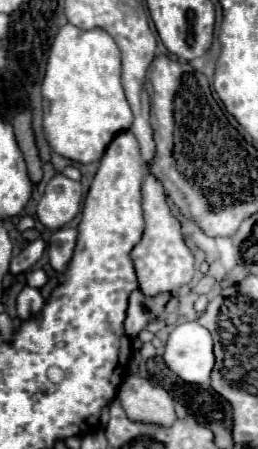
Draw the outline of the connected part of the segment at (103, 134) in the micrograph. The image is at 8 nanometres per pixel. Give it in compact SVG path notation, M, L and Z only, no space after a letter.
M70 23L62 25L54 37L50 47L46 75L42 81L42 97L44 97L44 135L50 147L76 163L92 163L100 161L108 143L122 131L132 127L132 111L124 97L124 89L120 83L120 49L114 39L104 29L78 29Z

